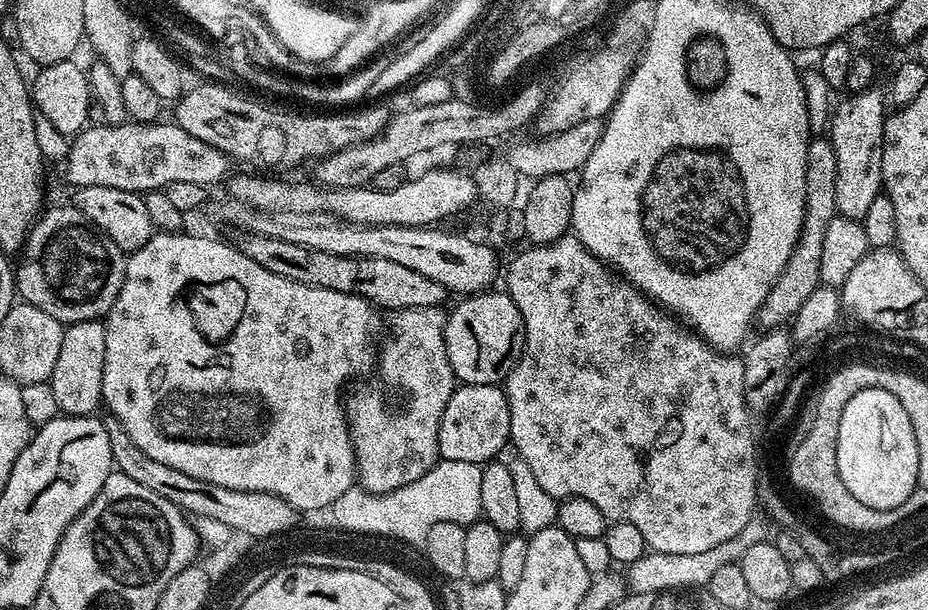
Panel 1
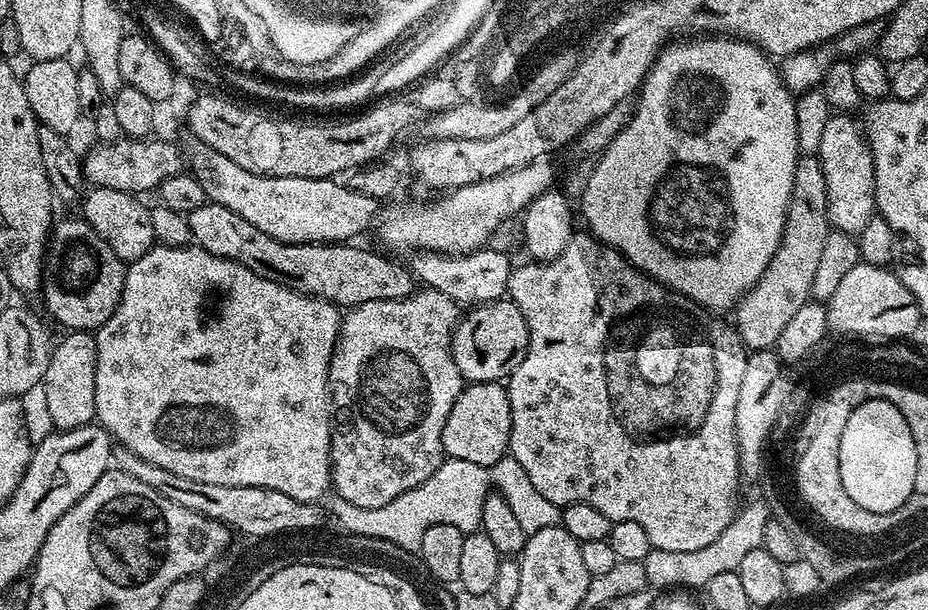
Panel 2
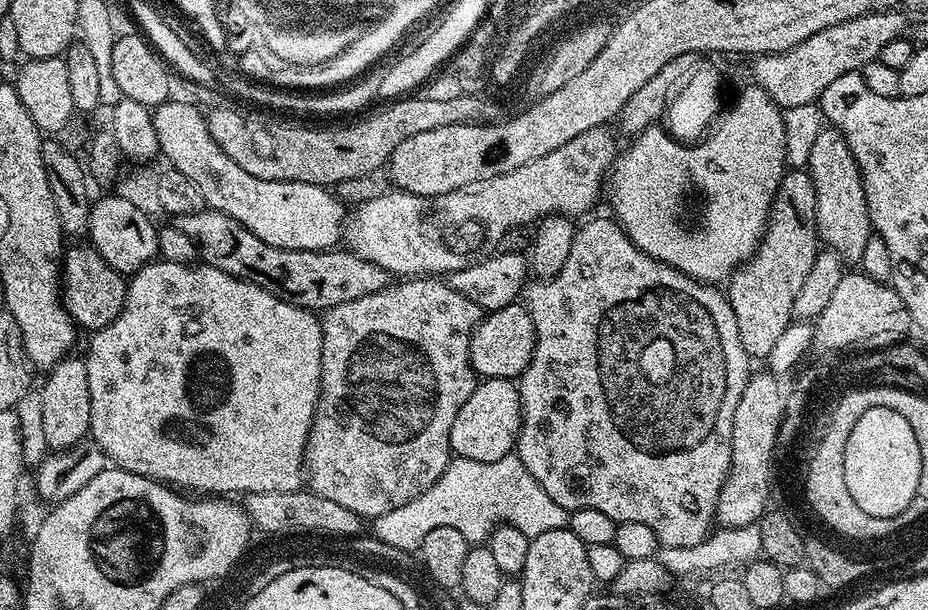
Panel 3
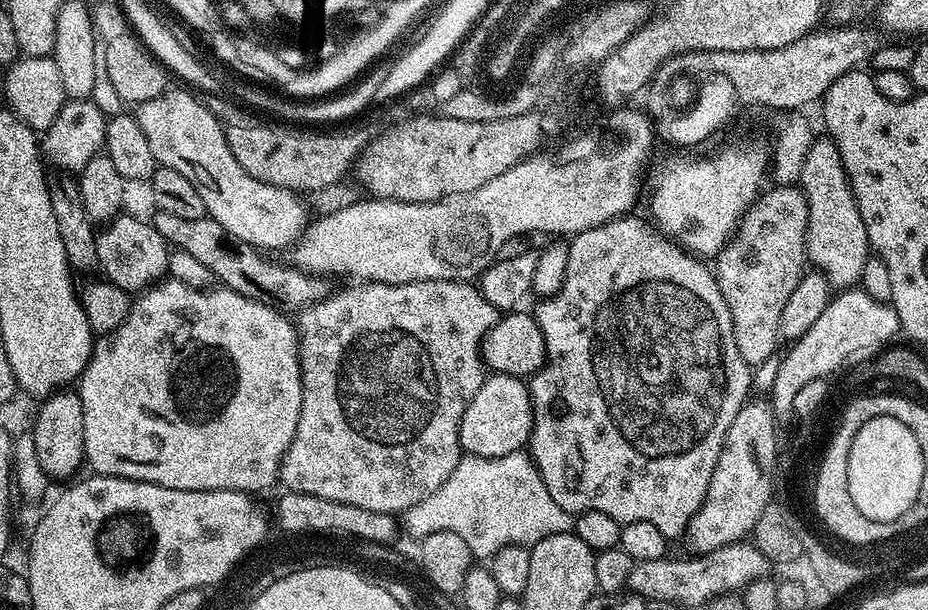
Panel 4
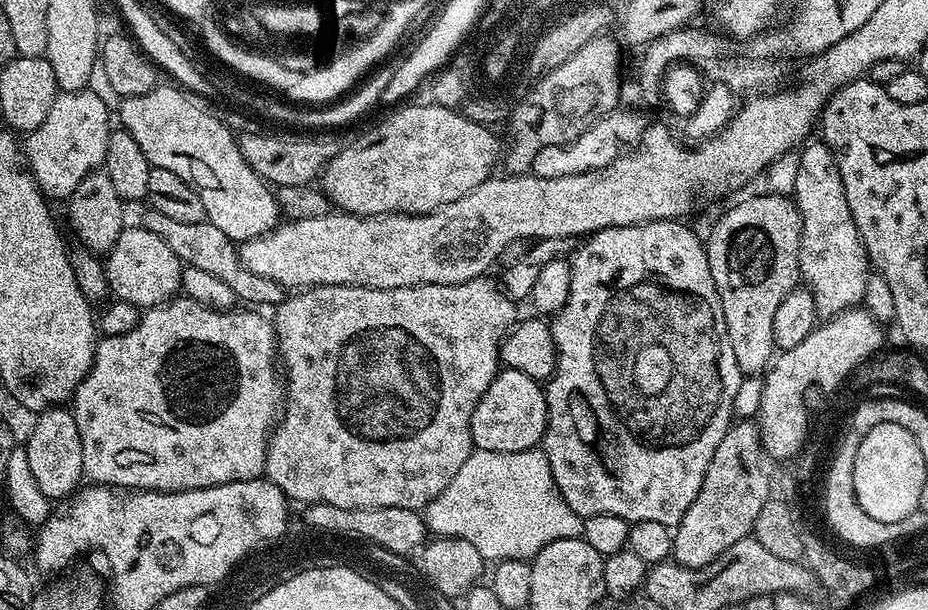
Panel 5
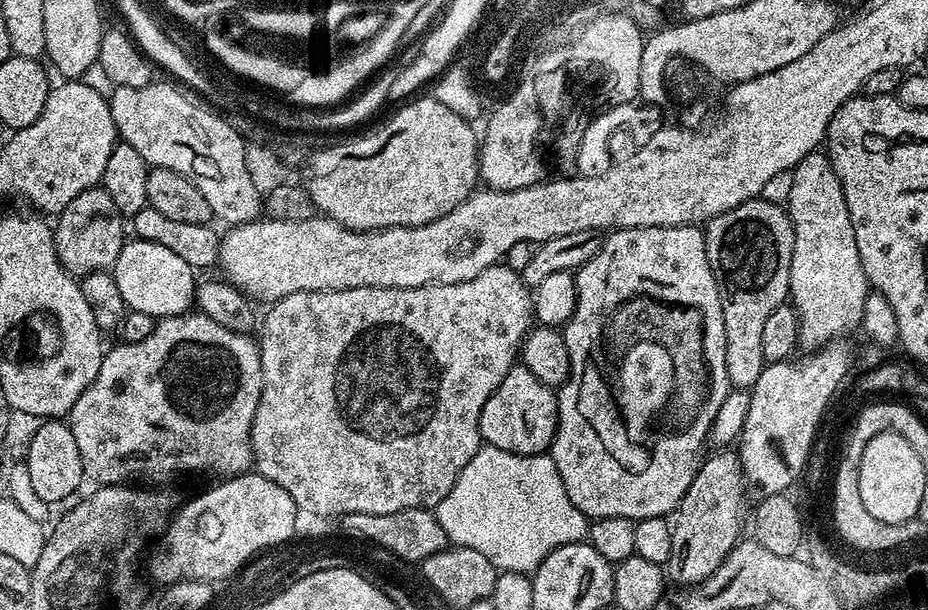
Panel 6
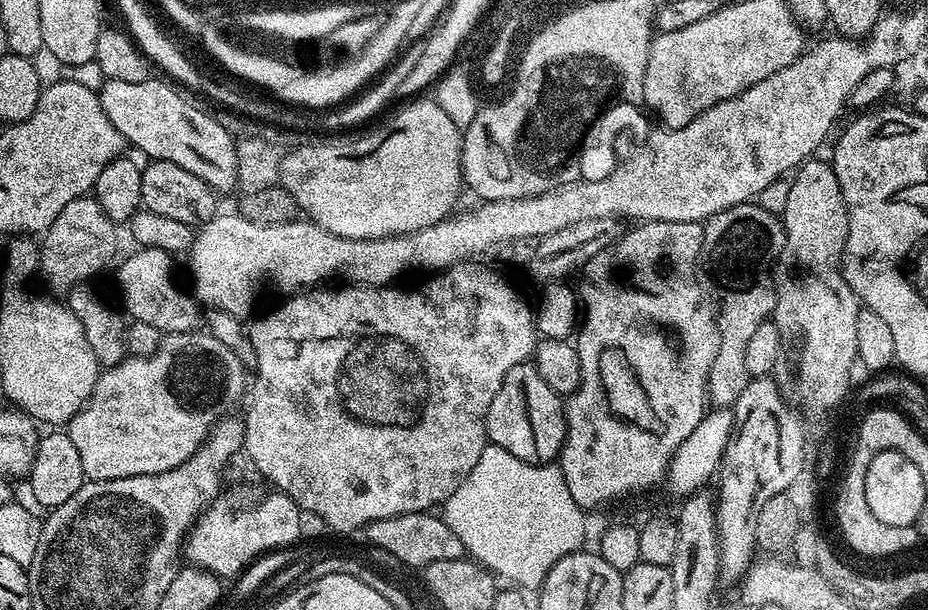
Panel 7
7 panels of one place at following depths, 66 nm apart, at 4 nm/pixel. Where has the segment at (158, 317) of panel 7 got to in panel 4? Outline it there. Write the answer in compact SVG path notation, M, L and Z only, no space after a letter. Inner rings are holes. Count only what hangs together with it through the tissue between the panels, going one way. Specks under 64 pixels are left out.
M119 214L99 229L96 253L100 263L99 271L111 284L130 294L139 294L167 273L170 245L147 219L139 220L136 216Z

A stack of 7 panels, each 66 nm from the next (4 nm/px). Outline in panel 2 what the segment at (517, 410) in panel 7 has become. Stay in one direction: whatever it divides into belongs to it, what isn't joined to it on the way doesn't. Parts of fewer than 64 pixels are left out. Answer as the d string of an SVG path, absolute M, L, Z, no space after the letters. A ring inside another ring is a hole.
M498 382L467 385L450 410L443 427L443 448L449 459L468 461L481 468L491 468L507 455L512 411L508 391Z

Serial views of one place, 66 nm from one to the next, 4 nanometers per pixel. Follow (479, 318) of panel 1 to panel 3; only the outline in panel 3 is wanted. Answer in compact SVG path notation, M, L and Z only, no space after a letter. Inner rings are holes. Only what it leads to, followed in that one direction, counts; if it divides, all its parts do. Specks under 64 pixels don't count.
M523 303L502 306L502 310L487 313L472 332L468 347L472 371L480 378L506 380L519 378L534 354L535 345L534 322L524 309Z

